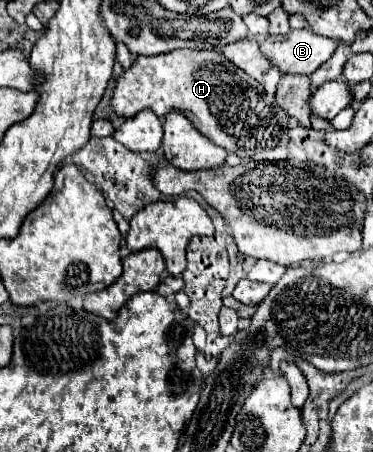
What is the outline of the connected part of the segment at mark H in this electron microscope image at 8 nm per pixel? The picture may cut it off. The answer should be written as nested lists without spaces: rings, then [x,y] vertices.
[[[173,50],[157,56],[137,56],[115,82],[111,110],[117,116],[131,118],[143,108],[151,108],[159,118],[169,114],[171,110],[179,110],[211,142],[237,156],[251,160],[261,160],[263,154],[267,154],[267,160],[287,158],[287,124],[291,118],[287,118],[287,114],[275,104],[273,96],[265,94],[263,86],[255,78],[243,74],[243,70],[239,70],[233,62],[227,62],[227,58],[223,58],[223,54],[217,50]]]

